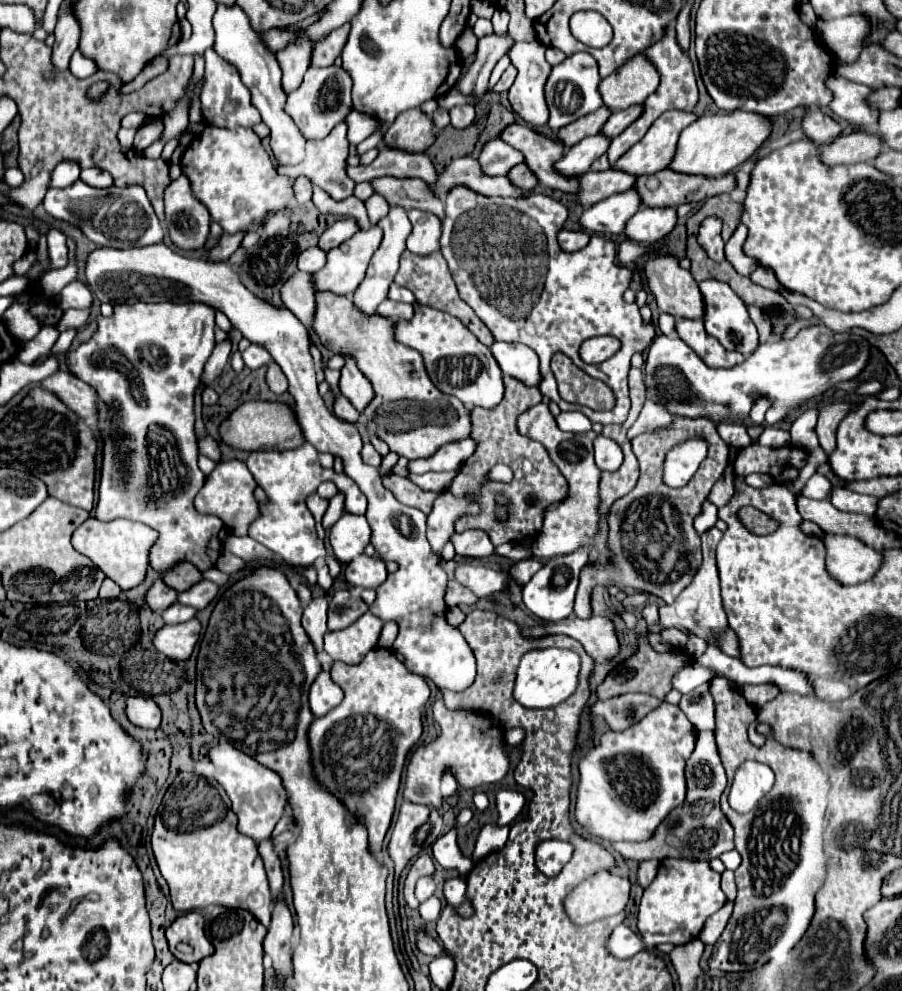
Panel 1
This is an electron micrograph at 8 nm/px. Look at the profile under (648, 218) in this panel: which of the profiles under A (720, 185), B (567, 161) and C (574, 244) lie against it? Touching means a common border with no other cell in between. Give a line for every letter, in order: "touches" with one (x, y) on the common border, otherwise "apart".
A: touches (659, 206)
B: apart
C: apart

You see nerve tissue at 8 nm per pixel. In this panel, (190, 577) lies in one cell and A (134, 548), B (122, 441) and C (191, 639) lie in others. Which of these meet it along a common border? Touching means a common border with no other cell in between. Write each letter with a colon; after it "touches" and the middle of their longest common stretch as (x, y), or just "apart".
A: apart
B: touches (184, 561)
C: apart

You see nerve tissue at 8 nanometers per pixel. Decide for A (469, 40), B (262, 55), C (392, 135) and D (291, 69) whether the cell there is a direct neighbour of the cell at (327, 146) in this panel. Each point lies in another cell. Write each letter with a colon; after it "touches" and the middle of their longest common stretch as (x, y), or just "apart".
A: apart
B: touches (297, 163)
C: apart
D: apart

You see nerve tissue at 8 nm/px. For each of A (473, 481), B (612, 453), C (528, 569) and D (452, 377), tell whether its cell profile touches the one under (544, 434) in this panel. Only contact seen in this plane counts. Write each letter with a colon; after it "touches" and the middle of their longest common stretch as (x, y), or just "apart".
A: touches (550, 459)
B: touches (593, 455)
C: touches (537, 558)
D: apart

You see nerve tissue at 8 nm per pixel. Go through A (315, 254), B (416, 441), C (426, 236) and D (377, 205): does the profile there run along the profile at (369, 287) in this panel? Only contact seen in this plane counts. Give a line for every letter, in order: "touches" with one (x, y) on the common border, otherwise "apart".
A: apart
B: touches (358, 310)
C: touches (411, 228)
D: touches (384, 216)

